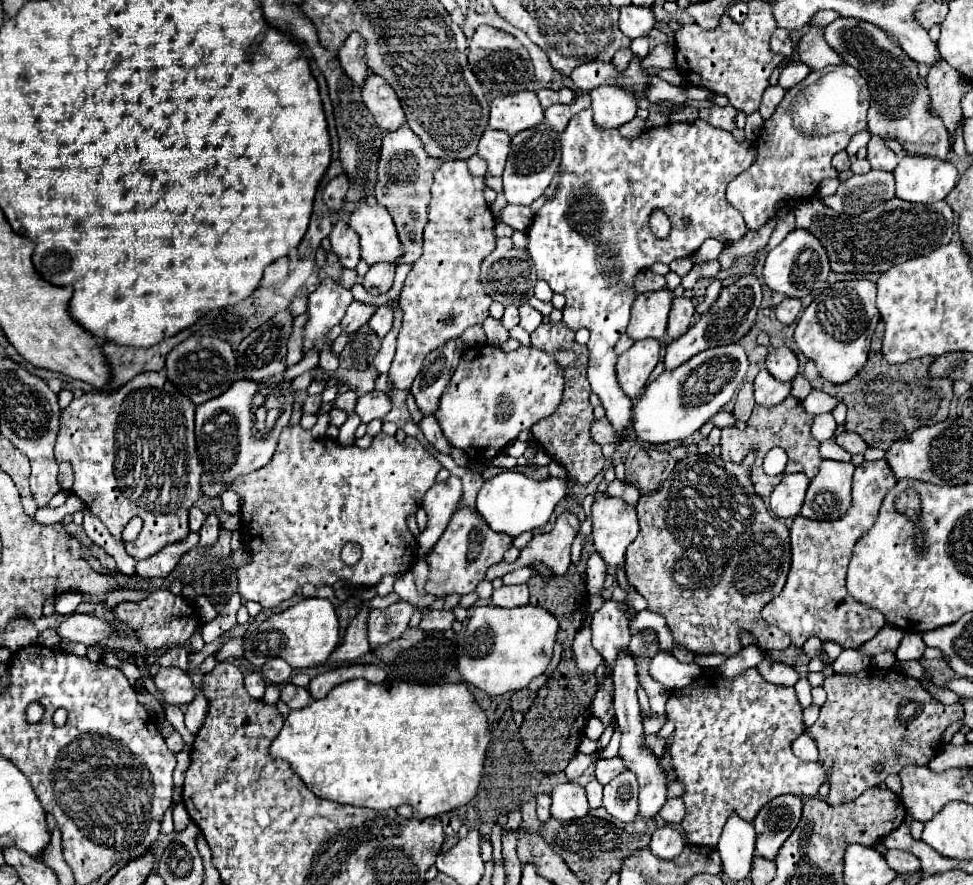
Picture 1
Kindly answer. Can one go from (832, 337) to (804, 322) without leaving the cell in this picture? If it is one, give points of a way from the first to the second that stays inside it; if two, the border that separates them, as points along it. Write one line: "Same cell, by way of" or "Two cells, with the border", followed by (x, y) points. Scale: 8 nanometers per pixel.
Same cell, by way of (816, 336)

